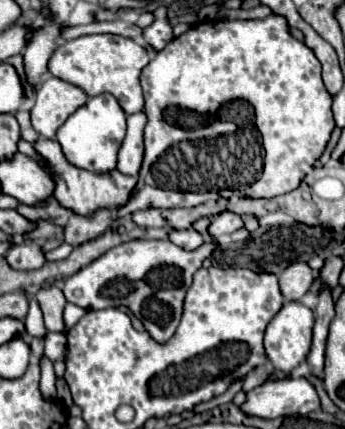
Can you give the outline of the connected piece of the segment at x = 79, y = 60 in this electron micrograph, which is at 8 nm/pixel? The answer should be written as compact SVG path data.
M93 34L67 40L65 44L61 44L49 60L49 72L65 82L75 84L87 96L99 96L103 92L109 92L117 98L119 106L127 114L135 114L143 110L143 92L139 84L139 74L149 64L149 60L151 54L131 38L115 34Z

